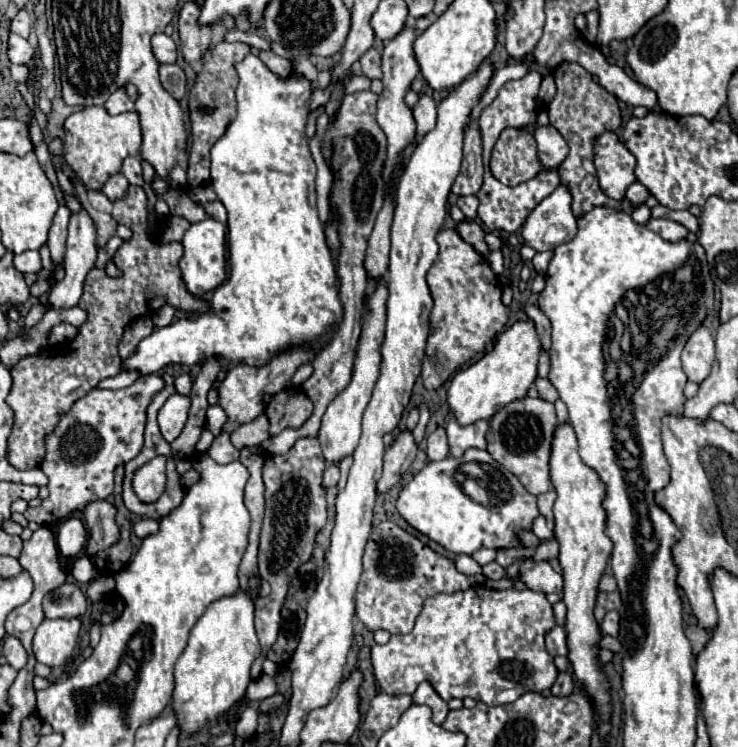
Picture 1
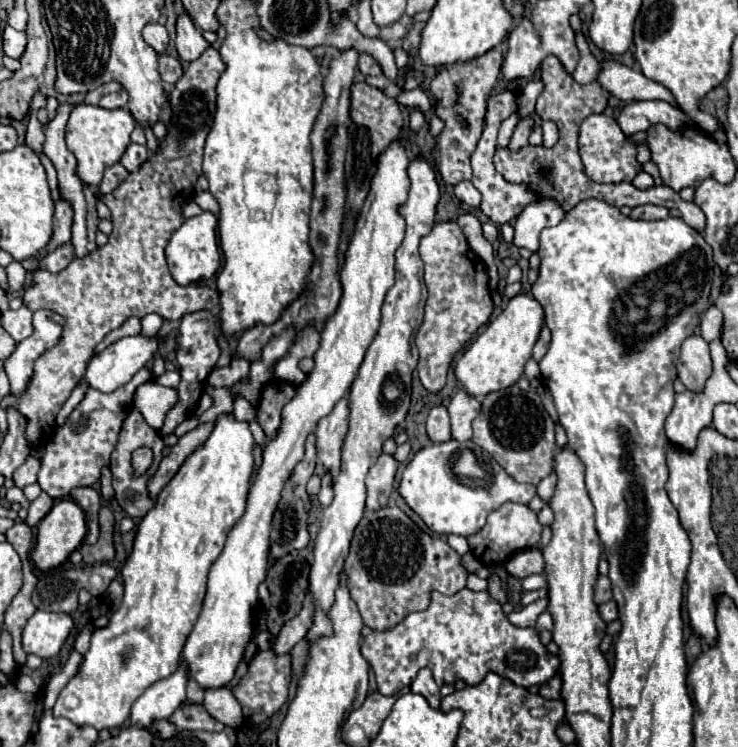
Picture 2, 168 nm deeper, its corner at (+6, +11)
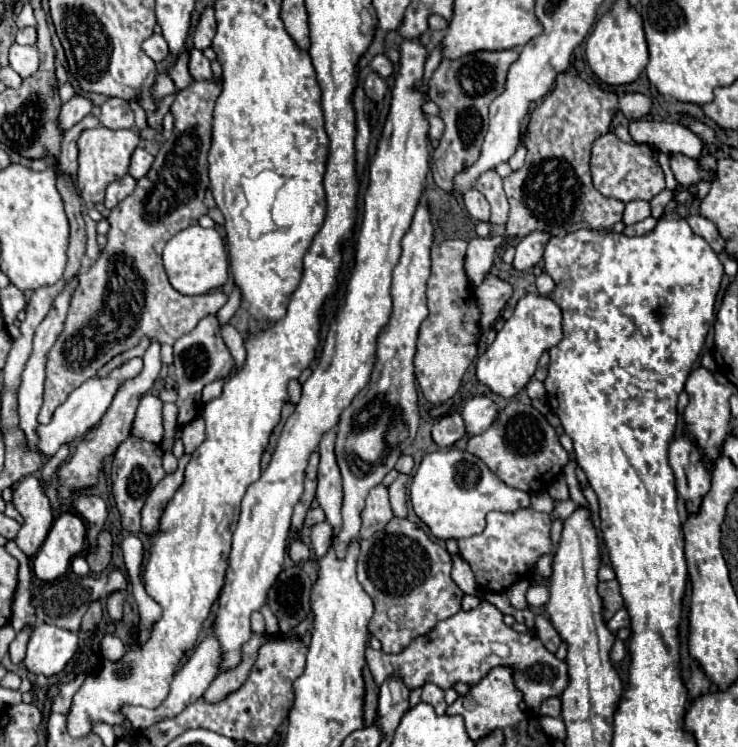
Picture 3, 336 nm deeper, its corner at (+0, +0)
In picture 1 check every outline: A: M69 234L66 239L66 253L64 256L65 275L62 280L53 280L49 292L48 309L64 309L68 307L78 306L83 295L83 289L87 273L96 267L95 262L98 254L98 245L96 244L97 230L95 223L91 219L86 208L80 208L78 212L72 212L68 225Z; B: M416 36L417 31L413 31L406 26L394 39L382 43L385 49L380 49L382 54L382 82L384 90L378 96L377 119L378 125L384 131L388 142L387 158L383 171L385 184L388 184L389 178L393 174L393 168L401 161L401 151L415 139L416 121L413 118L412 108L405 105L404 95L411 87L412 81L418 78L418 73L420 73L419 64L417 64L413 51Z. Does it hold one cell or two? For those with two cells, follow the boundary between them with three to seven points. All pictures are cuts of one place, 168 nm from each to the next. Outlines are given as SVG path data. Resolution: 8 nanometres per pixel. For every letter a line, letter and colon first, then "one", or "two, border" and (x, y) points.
A: one
B: one

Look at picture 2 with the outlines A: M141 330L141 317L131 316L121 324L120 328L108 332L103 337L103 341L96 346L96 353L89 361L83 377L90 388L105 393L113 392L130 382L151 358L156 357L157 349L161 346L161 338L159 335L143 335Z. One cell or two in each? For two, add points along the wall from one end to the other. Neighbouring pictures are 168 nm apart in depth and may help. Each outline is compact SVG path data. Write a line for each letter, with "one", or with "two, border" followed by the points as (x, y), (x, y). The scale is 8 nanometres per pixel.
A: two, border (140, 333), (125, 335), (96, 353)

